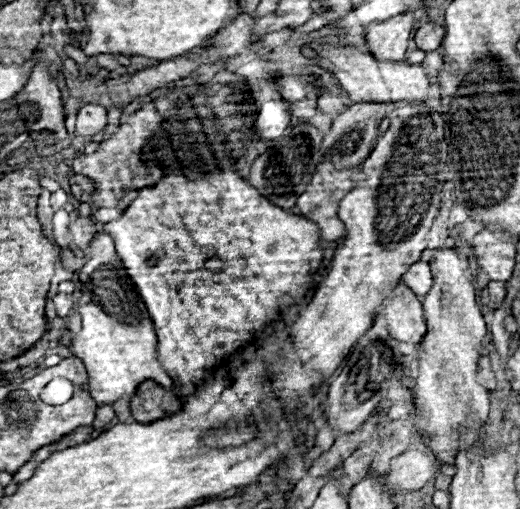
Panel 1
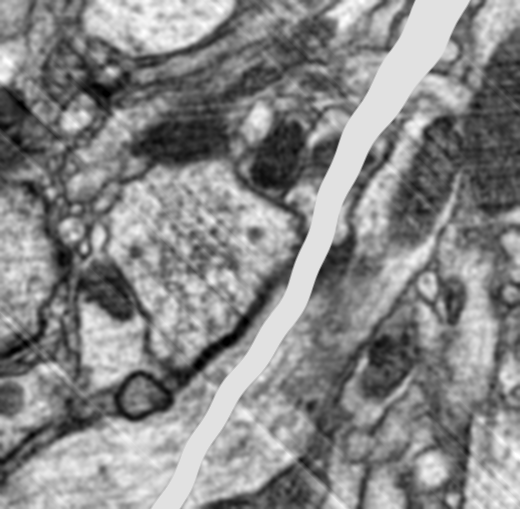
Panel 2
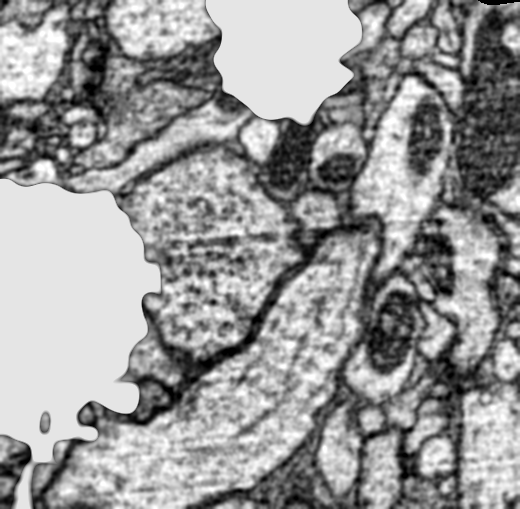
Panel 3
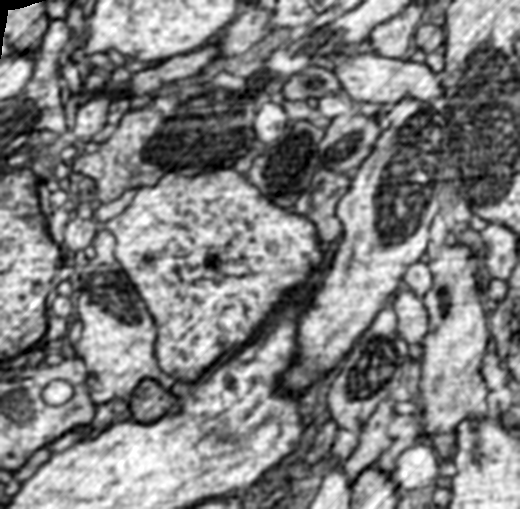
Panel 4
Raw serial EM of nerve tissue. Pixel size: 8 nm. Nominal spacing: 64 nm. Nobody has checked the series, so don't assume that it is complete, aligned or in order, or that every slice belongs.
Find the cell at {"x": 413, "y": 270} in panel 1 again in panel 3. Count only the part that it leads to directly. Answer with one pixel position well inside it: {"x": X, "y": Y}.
{"x": 423, "y": 286}

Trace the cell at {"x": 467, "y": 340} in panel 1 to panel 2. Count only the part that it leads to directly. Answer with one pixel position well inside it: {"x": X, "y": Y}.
{"x": 469, "y": 360}

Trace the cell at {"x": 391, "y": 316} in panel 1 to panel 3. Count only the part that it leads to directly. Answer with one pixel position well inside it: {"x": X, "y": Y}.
{"x": 441, "y": 336}

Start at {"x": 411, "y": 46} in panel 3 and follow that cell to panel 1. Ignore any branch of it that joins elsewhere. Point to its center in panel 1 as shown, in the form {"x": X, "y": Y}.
{"x": 430, "y": 37}

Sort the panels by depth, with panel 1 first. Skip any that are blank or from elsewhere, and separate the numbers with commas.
1, 4, 2, 3

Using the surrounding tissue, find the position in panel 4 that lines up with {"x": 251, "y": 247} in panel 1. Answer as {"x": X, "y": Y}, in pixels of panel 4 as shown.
{"x": 251, "y": 247}

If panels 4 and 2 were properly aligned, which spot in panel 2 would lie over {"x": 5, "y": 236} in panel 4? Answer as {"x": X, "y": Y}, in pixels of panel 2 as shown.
{"x": 1, "y": 233}

